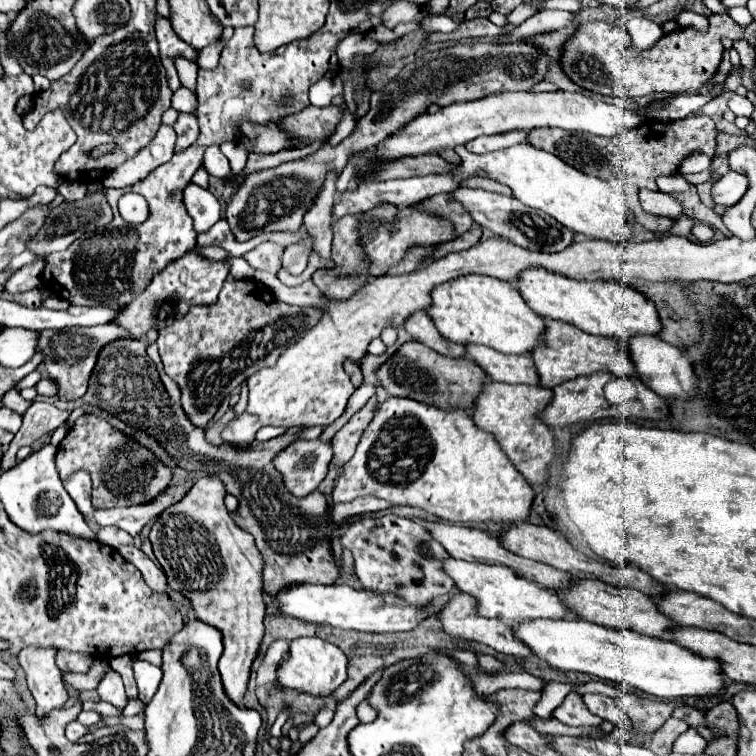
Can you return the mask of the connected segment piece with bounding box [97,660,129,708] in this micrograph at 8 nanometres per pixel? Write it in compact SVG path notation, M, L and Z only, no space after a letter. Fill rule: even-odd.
M105 660L105 662L107 662L107 672L103 674L103 678L101 678L99 686L97 686L97 694L99 694L101 700L105 700L105 702L109 702L109 704L113 704L113 706L125 708L127 702L129 702L129 698L127 698L127 694L125 694L123 680L121 680L121 676L109 666L109 660Z

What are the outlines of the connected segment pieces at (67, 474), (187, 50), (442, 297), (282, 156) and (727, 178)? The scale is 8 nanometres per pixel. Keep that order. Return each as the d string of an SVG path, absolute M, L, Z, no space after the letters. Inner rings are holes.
M83 414L75 428L63 438L57 448L57 470L63 482L71 478L73 472L85 470L93 480L93 506L113 508L113 506L133 506L153 500L171 482L171 470L163 466L149 450L141 448L129 436L117 432L109 422Z
M157 14L157 20L155 20L155 34L157 34L157 42L159 42L159 54L161 54L161 62L167 70L167 80L169 80L169 86L171 90L177 90L181 86L179 78L177 78L177 70L175 70L175 64L173 60L177 56L185 56L189 60L195 60L197 58L197 50L191 48L187 42L183 42L175 30L171 28L169 20L159 16Z
M483 274L459 276L435 286L427 314L447 340L483 344L505 354L531 352L543 334L543 318L527 306L521 294L509 282Z
M315 141L309 146L300 149L281 151L275 155L258 155L255 153L249 153L246 166L240 174L248 176L253 172L262 169L274 168L284 162L301 159L309 154L315 153L323 144L324 142L322 141Z
M729 170L725 176L721 176L713 184L711 192L713 192L713 200L717 204L733 206L733 204L737 204L745 196L747 190L749 190L749 178L745 174Z

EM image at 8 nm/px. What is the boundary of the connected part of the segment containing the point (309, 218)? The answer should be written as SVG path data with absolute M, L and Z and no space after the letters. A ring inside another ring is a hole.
M333 168L325 174L325 184L323 190L313 204L313 208L304 215L303 225L315 238L314 250L325 259L331 259L331 243L333 240L331 214L333 204L335 204L335 188L337 188L339 172Z

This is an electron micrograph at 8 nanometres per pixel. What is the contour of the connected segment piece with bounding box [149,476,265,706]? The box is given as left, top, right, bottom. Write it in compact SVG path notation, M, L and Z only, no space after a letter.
M215 476L199 478L181 502L167 508L155 520L149 538L153 544L155 558L159 560L159 564L165 570L169 588L187 596L193 602L197 616L223 634L225 650L219 660L219 672L221 672L223 688L225 688L227 696L235 704L241 706L241 698L243 698L243 694L247 690L247 682L249 682L249 668L251 668L251 662L259 650L259 642L263 638L263 618L265 618L265 602L261 596L263 560L261 560L261 554L253 542L253 536L249 536L249 532L241 530L231 520L223 498L225 498L225 486L221 480L217 480Z

